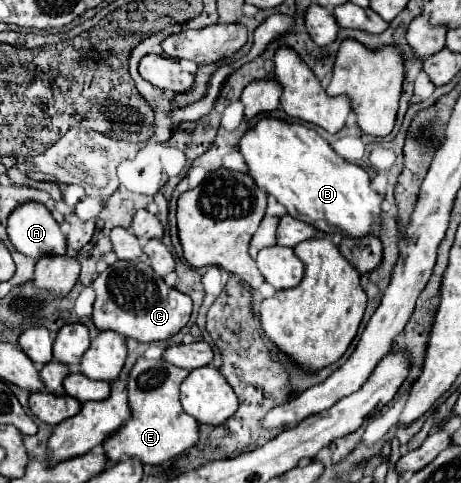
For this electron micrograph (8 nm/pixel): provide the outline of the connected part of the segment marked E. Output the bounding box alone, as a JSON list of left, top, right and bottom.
[103,357,199,465]

